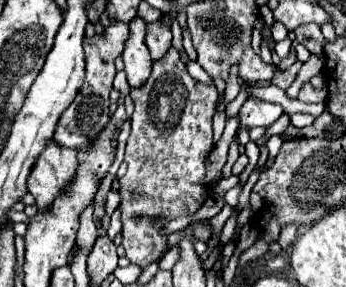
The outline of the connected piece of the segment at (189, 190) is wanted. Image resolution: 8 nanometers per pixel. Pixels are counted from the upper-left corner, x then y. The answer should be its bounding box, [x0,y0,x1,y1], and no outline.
[118,46,214,268]

